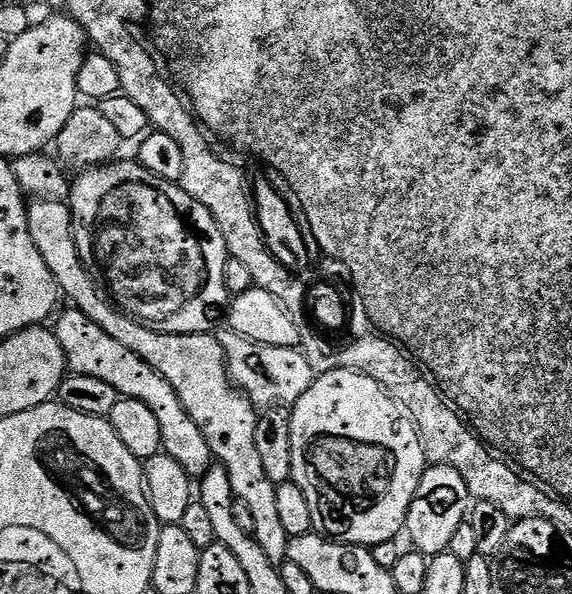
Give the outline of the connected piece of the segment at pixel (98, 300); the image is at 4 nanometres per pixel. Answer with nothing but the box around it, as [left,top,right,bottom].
[27,199,289,564]

